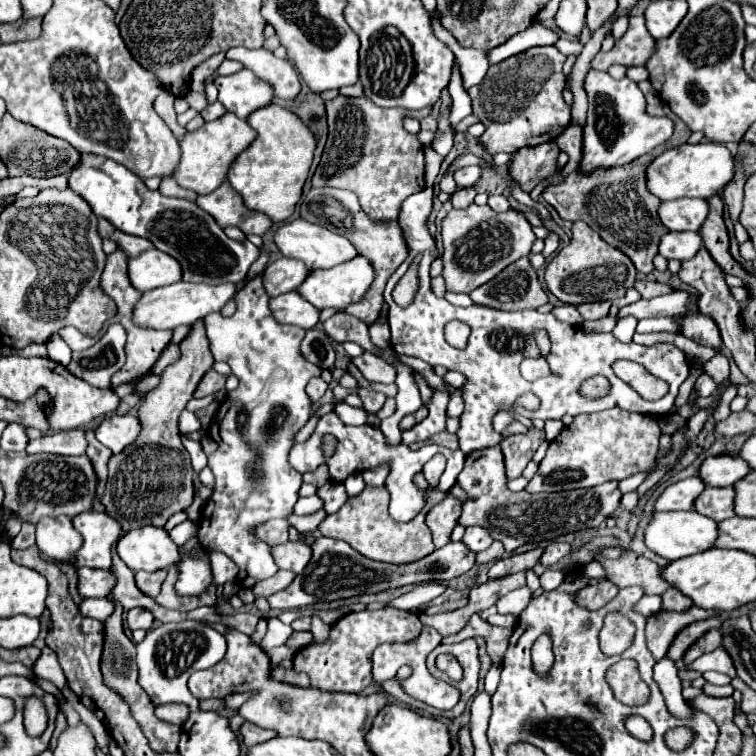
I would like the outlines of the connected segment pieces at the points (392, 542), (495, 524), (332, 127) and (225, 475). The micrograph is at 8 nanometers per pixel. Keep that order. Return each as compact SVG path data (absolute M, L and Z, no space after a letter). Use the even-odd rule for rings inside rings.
M430 485L428 488L428 501L426 501L422 513L410 523L396 523L388 515L388 489L386 487L378 487L378 489L366 487L360 495L350 497L342 505L342 509L328 515L318 529L320 529L320 533L324 537L334 537L334 539L346 541L354 551L358 551L366 559L392 563L392 565L414 563L414 561L418 561L418 559L422 559L422 557L426 557L426 555L430 555L434 551L432 535L430 535L430 529L426 527L424 519L426 519L426 513L438 501L442 501L444 497L446 497L446 493L440 493Z
M500 445L468 453L464 469L458 475L458 483L468 493L468 499L462 505L460 523L464 527L484 525L496 541L504 543L508 553L512 553L516 547L524 543L552 541L574 531L600 527L620 505L618 481L606 481L602 485L576 491L536 493L536 495L524 491L512 493L506 487L504 455Z
M336 97L326 101L328 111L328 141L314 173L314 187L338 187L358 195L364 213L372 221L396 221L402 201L424 189L424 149L418 139L402 127L402 117L412 115L422 119L430 107L420 111L384 109L368 97ZM366 125L366 131L364 131Z
M256 277L256 279L250 279L236 293L236 313L232 317L222 317L220 313L210 313L204 317L206 335L208 335L210 351L214 359L226 361L232 373L240 379L240 385L234 391L230 391L226 399L220 403L214 417L214 429L210 429L212 439L218 443L216 453L208 457L208 465L214 471L216 485L214 485L212 497L206 501L202 509L202 517L198 523L200 527L198 537L202 547L208 553L220 551L236 563L236 567L240 569L240 585L248 589L254 587L256 581L268 579L278 571L270 555L270 545L256 541L250 529L260 521L286 517L292 513L292 507L298 499L298 489L302 485L302 475L288 465L288 449L294 445L294 435L298 433L300 427L304 427L304 423L310 419L310 413L312 413L312 401L306 395L304 387L312 377L320 375L320 367L300 357L300 341L304 339L306 331L296 325L278 323L272 317L268 303L270 303L270 295L262 287L262 277Z

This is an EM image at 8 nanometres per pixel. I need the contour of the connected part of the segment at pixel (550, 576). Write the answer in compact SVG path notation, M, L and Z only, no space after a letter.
M548 567L548 569L540 575L540 585L542 585L544 591L556 589L562 581L564 581L564 573L560 573L558 567Z

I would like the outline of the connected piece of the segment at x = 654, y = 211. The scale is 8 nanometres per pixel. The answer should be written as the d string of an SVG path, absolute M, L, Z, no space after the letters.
M648 153L628 165L596 169L592 173L574 169L564 181L548 185L548 203L556 207L566 221L584 221L590 225L608 245L626 253L638 273L646 275L654 271L652 259L658 253L660 237L668 233L658 217L658 207L662 201L646 187L646 167L654 157L656 153Z

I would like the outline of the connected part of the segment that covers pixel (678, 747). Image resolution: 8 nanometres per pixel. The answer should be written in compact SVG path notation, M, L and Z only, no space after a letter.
M676 727L676 729L668 729L666 735L664 735L664 741L666 745L672 749L672 751L682 751L686 749L692 741L694 741L696 733L688 727Z

